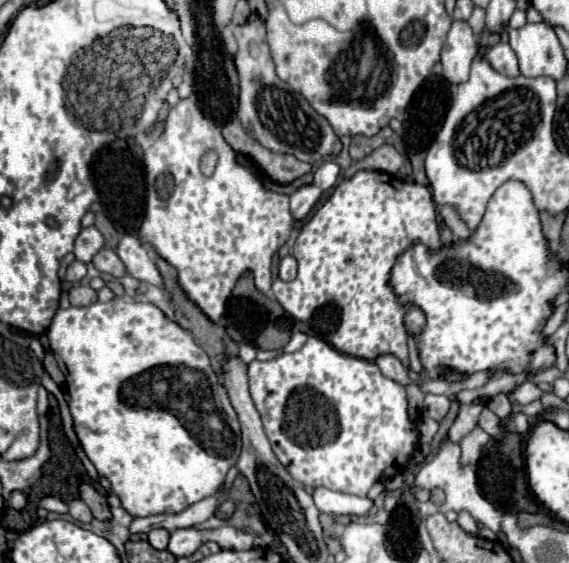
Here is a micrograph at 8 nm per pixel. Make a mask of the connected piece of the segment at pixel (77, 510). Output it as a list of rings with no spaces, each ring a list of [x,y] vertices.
[[[73,500],[73,502],[69,504],[69,514],[71,514],[75,520],[83,522],[83,524],[87,524],[87,522],[93,520],[93,514],[91,514],[89,506],[87,506],[83,500]]]

